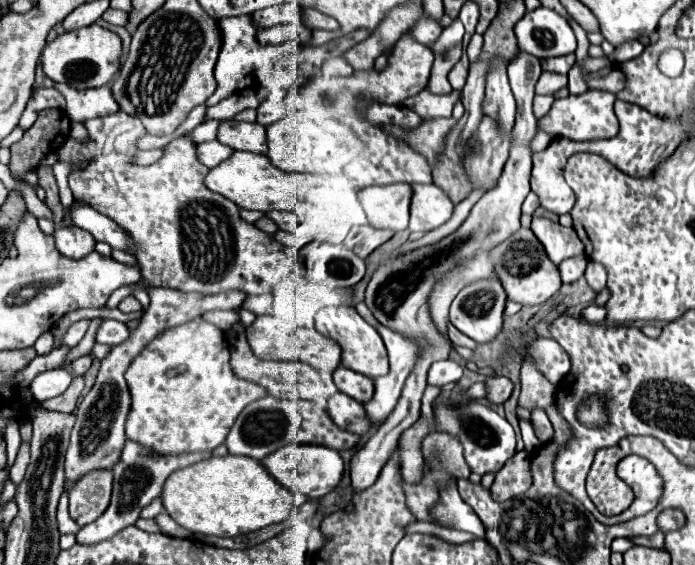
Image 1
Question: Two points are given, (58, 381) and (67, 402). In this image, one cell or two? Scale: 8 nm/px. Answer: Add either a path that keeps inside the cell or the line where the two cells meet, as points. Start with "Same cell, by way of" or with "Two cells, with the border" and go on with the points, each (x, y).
Two cells, with the border (40, 403), (44, 403), (46, 400), (55, 398), (56, 396), (61, 396), (70, 387), (70, 384), (72, 383), (74, 376)

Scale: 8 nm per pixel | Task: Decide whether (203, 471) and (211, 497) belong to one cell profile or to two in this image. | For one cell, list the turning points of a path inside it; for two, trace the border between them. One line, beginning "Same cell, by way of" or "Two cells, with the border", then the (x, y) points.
Same cell, by way of (208, 487)

